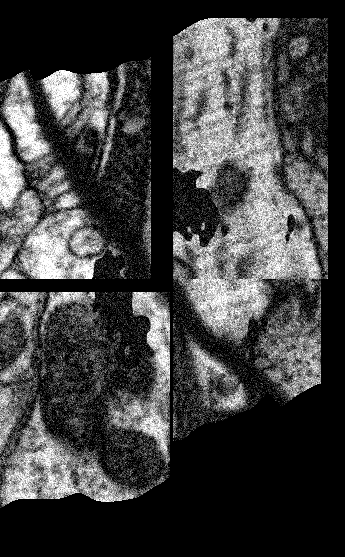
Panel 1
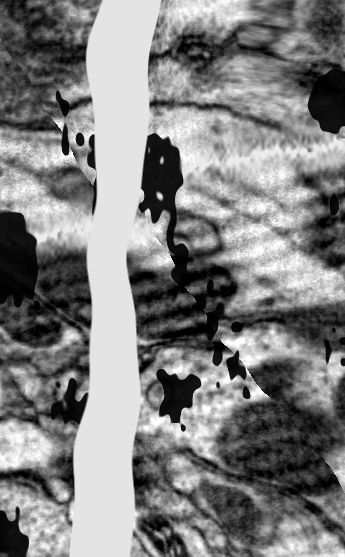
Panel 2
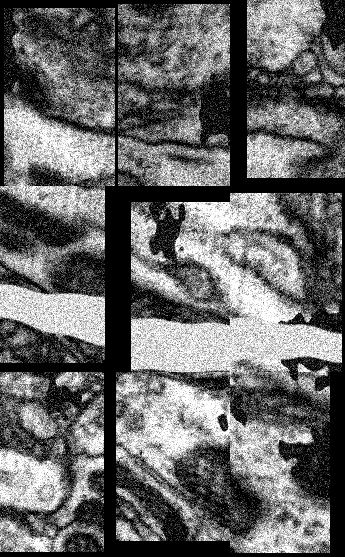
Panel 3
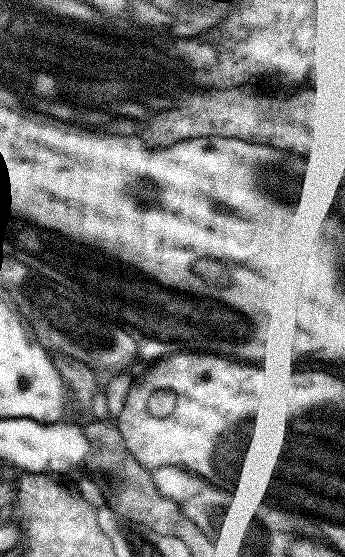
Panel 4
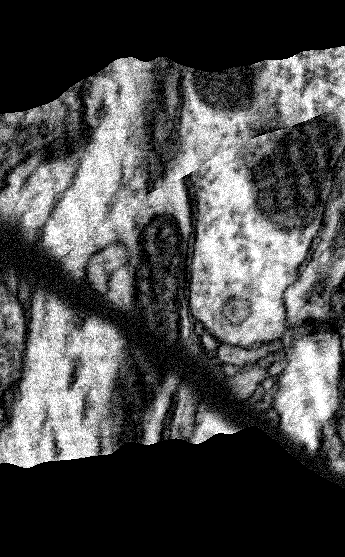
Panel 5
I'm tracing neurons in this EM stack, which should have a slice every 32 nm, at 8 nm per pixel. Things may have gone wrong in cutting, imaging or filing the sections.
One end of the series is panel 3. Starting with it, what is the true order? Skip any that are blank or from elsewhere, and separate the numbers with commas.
3, 5, 2, 1, 4

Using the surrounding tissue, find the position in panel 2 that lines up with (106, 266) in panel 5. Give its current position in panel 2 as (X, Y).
(196, 234)

